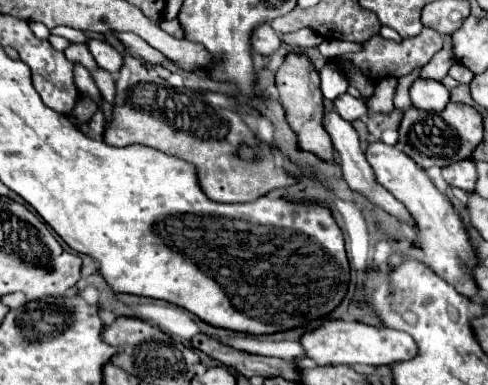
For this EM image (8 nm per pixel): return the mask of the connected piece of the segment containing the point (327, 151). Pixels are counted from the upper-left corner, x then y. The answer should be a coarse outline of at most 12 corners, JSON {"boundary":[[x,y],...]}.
{"boundary":[[301,52],[277,70],[279,100],[299,148],[335,150],[321,124],[319,72]]}

